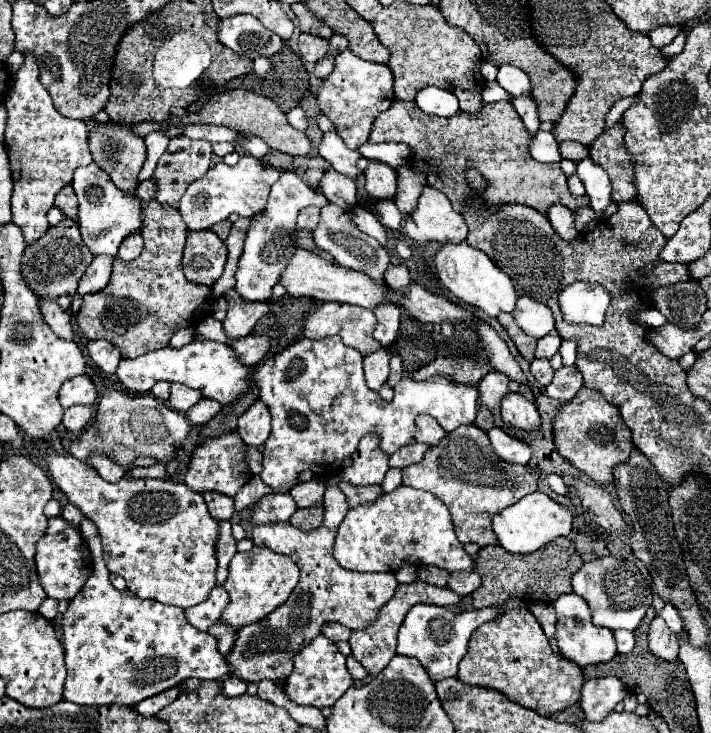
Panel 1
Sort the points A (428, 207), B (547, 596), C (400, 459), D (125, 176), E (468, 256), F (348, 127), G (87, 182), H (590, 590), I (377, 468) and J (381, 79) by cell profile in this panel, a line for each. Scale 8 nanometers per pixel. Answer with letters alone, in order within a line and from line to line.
A
B
C
D
E
F J
G
H
I

